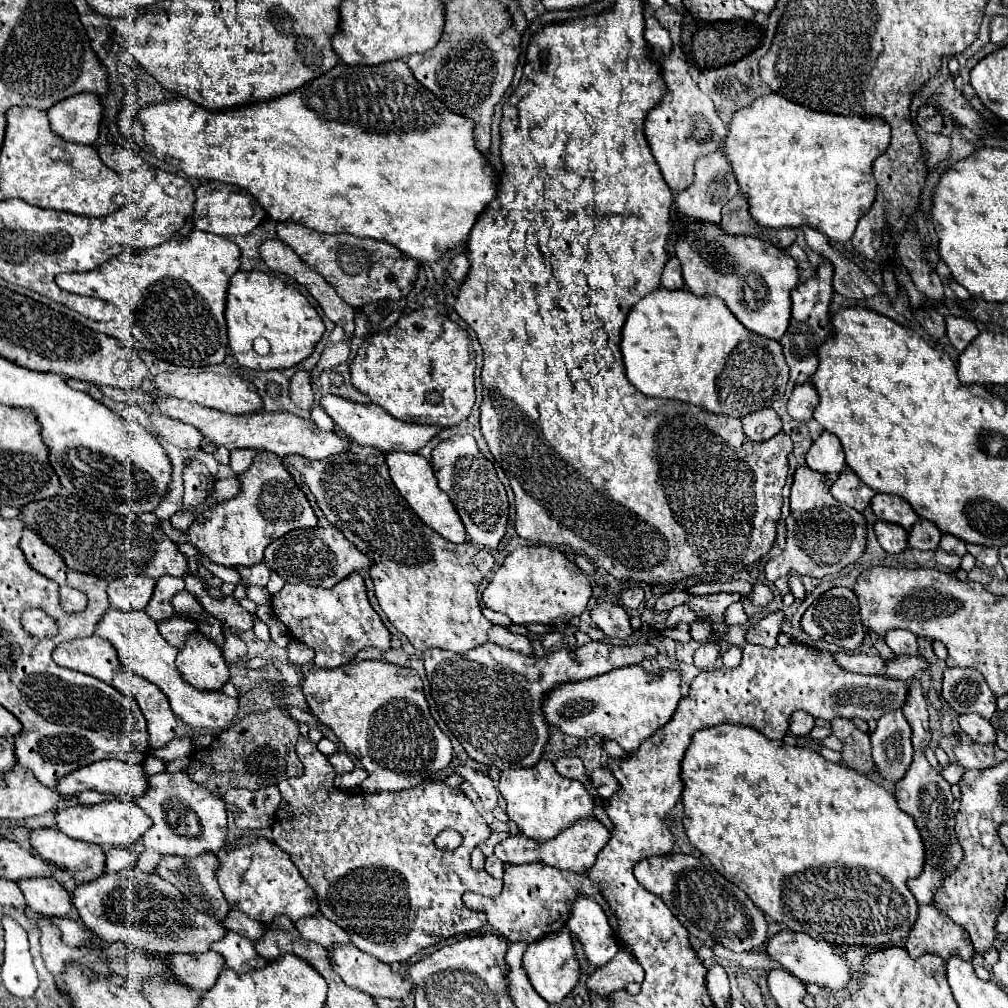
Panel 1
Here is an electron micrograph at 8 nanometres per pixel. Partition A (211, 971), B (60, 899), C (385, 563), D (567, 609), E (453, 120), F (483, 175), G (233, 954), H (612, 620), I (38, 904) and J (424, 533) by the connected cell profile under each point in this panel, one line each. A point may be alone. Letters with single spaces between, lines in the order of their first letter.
A
B I
C J
D
E F
G
H

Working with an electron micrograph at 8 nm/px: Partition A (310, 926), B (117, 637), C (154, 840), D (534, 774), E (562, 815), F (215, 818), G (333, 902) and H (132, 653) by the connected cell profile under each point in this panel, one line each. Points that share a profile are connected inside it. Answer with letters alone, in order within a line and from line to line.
A
B H
C F
D E
G

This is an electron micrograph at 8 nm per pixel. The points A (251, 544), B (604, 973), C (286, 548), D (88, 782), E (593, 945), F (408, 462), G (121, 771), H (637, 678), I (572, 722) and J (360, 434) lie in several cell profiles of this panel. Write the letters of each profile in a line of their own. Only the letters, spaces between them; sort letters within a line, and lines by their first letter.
A
B
C
D G
E
F
H I
J

